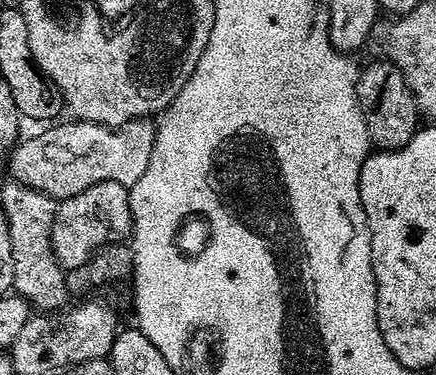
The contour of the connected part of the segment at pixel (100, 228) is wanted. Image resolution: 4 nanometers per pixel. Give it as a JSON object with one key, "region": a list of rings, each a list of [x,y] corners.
{"region":[[[104,181],[58,204],[55,223],[51,227],[51,247],[61,268],[68,271],[84,264],[106,246],[124,242],[132,232],[133,212],[129,206],[128,188]]]}

